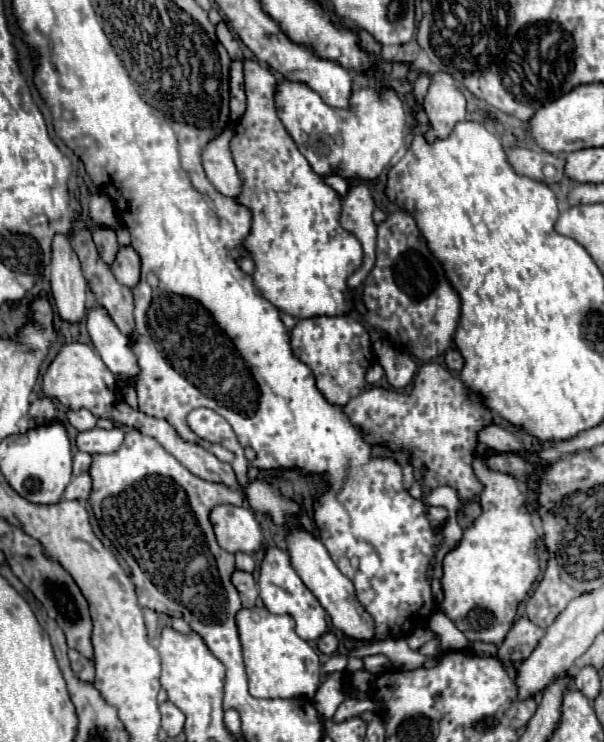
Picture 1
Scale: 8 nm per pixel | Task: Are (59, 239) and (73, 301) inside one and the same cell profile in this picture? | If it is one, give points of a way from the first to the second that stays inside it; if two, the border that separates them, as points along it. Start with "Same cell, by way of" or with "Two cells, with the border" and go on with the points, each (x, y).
Same cell, by way of (68, 293)

